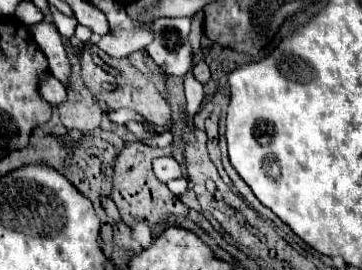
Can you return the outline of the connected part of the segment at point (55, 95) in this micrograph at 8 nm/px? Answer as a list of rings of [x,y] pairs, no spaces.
[[[47,76],[47,80],[41,82],[39,92],[41,92],[41,96],[43,96],[47,102],[51,102],[51,104],[55,104],[55,106],[59,106],[59,104],[63,104],[63,102],[67,100],[65,86],[63,86],[57,78],[53,78],[53,76]]]

